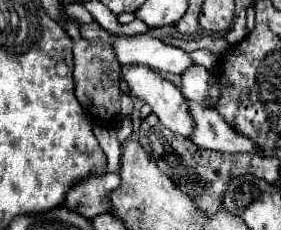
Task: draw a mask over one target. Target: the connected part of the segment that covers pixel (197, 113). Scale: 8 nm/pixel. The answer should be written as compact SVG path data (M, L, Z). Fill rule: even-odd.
M189 102L189 112L195 120L195 132L191 140L199 148L227 154L257 154L257 144L253 144L253 140L237 136L237 132L233 132L233 128L225 124L223 116L213 108L203 108L201 104Z

